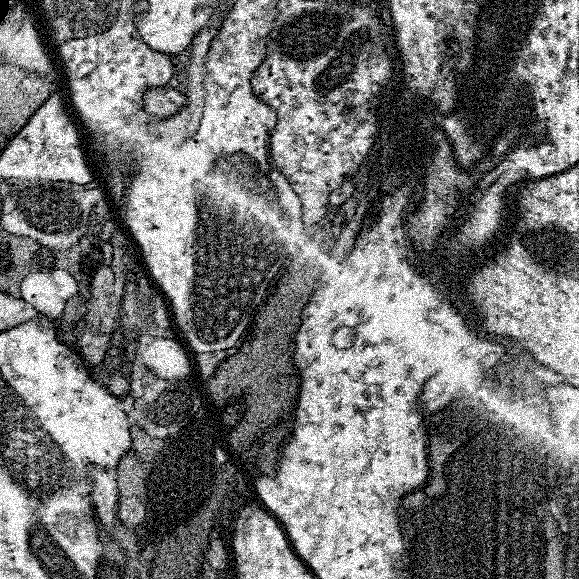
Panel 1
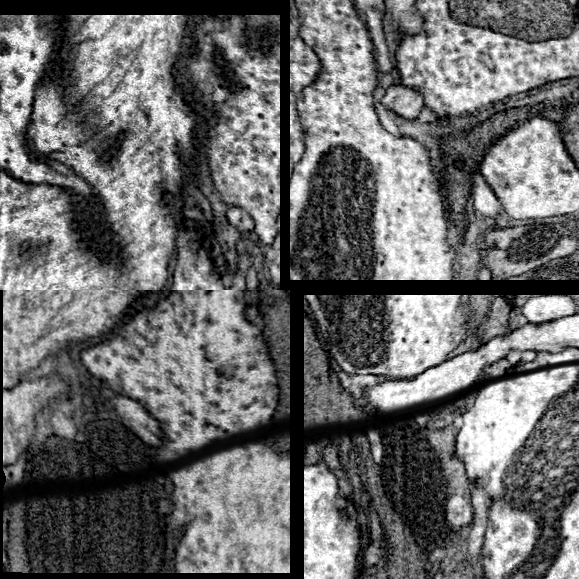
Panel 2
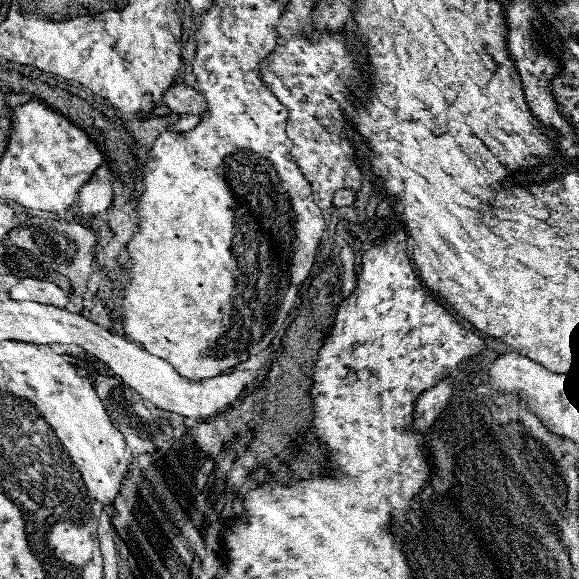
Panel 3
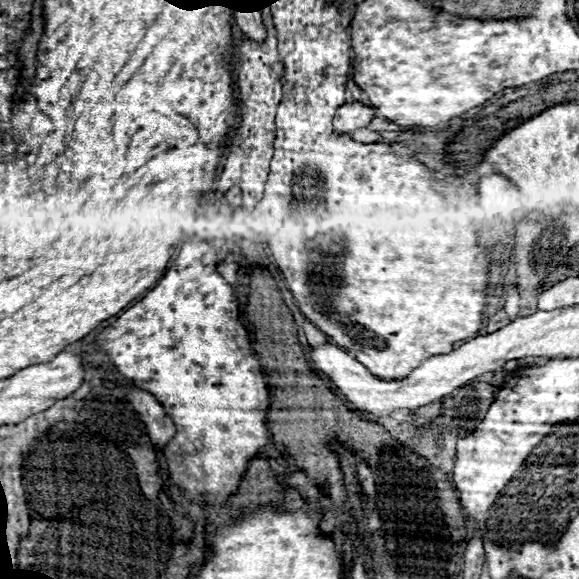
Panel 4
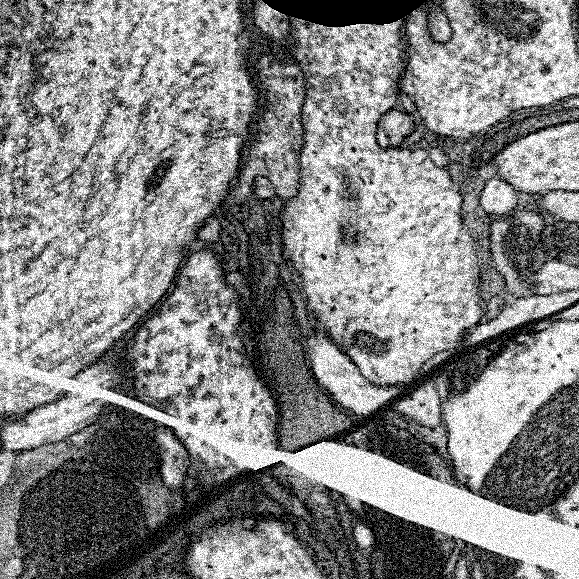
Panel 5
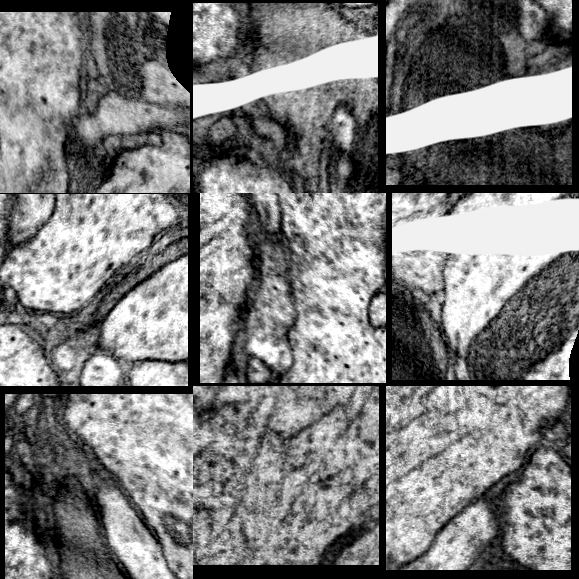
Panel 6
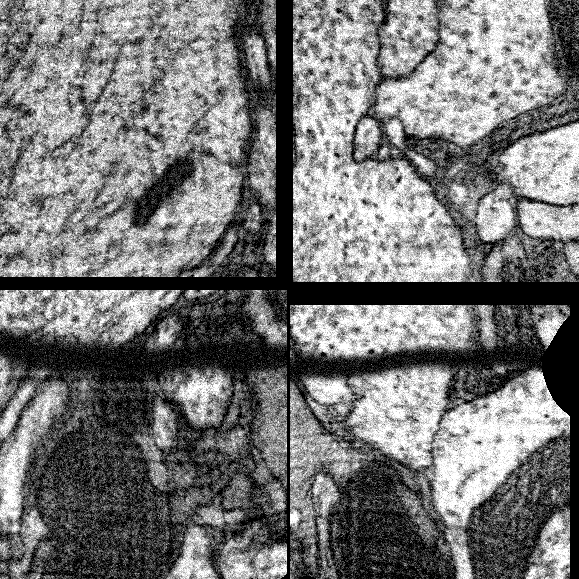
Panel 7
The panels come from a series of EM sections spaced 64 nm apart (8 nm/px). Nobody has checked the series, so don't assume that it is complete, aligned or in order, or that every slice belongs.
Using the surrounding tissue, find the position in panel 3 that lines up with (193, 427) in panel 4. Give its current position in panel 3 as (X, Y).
(385, 423)

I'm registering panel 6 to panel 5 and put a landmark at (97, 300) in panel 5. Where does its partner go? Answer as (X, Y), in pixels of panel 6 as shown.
(459, 459)

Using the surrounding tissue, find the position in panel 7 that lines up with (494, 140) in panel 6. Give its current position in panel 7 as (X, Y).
(123, 495)

